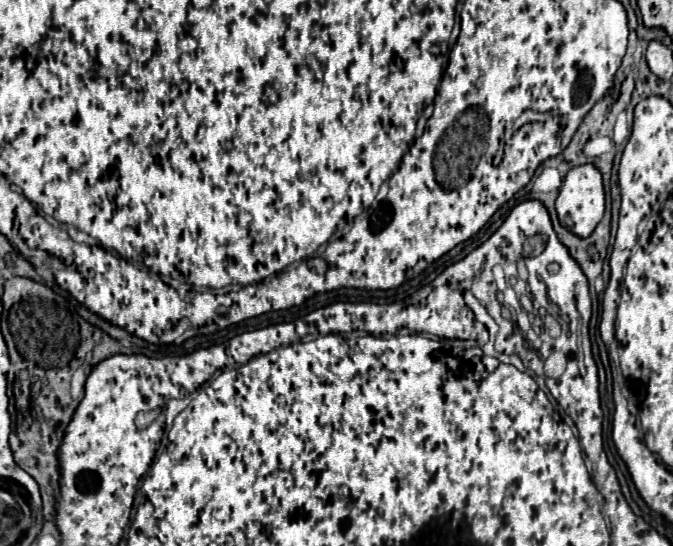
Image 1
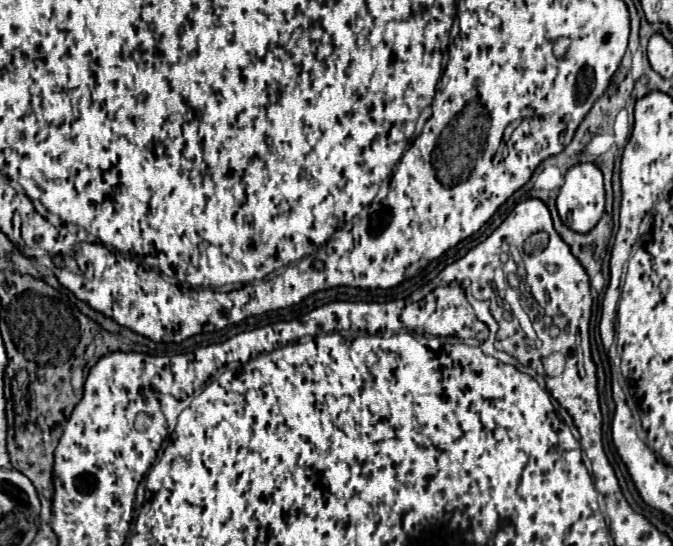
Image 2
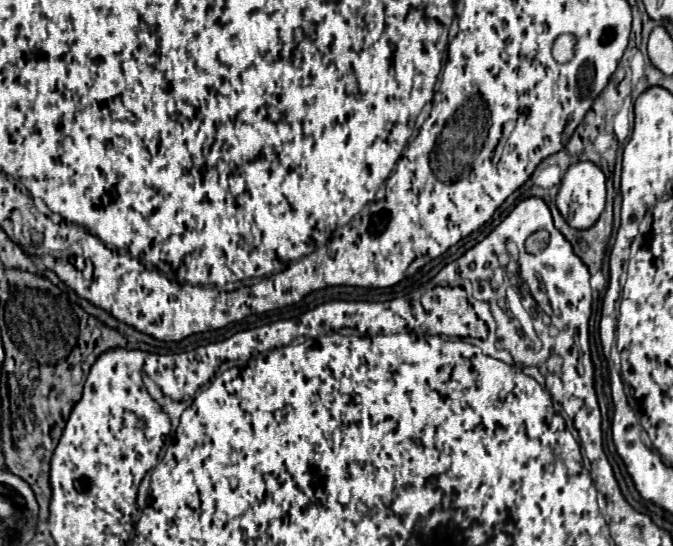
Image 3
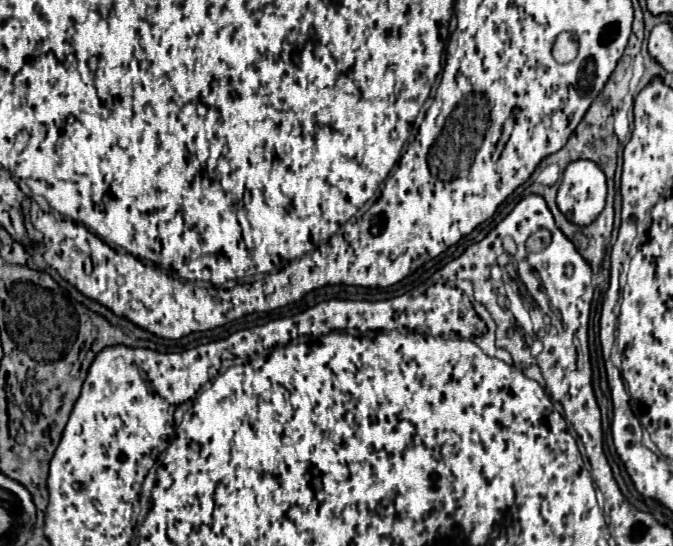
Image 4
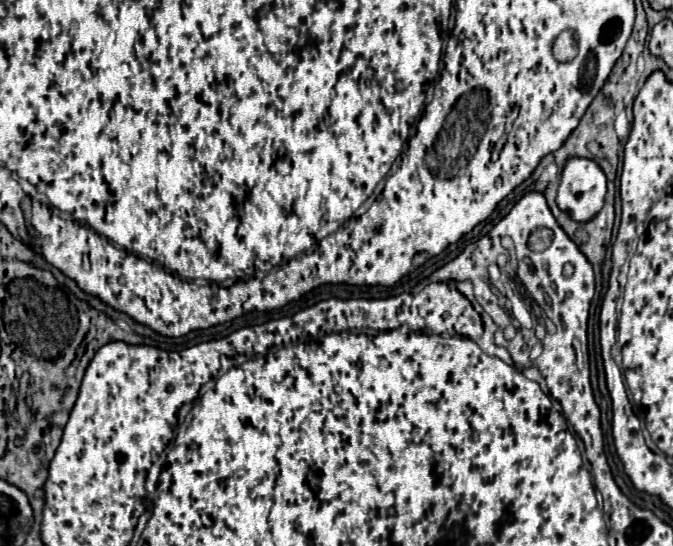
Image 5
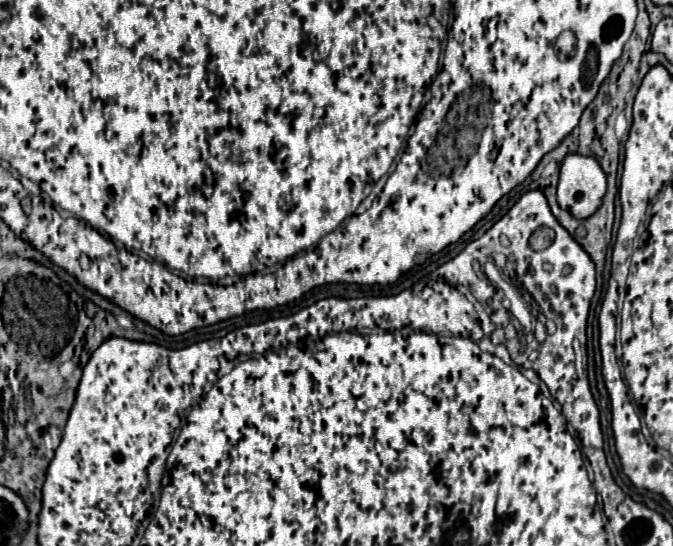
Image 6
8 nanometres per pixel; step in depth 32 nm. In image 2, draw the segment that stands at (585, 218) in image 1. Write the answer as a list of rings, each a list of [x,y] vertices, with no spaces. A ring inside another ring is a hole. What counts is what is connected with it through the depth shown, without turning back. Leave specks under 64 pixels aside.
[[[592,162],[572,166],[560,186],[556,208],[564,224],[576,232],[590,232],[604,212],[604,176]]]

